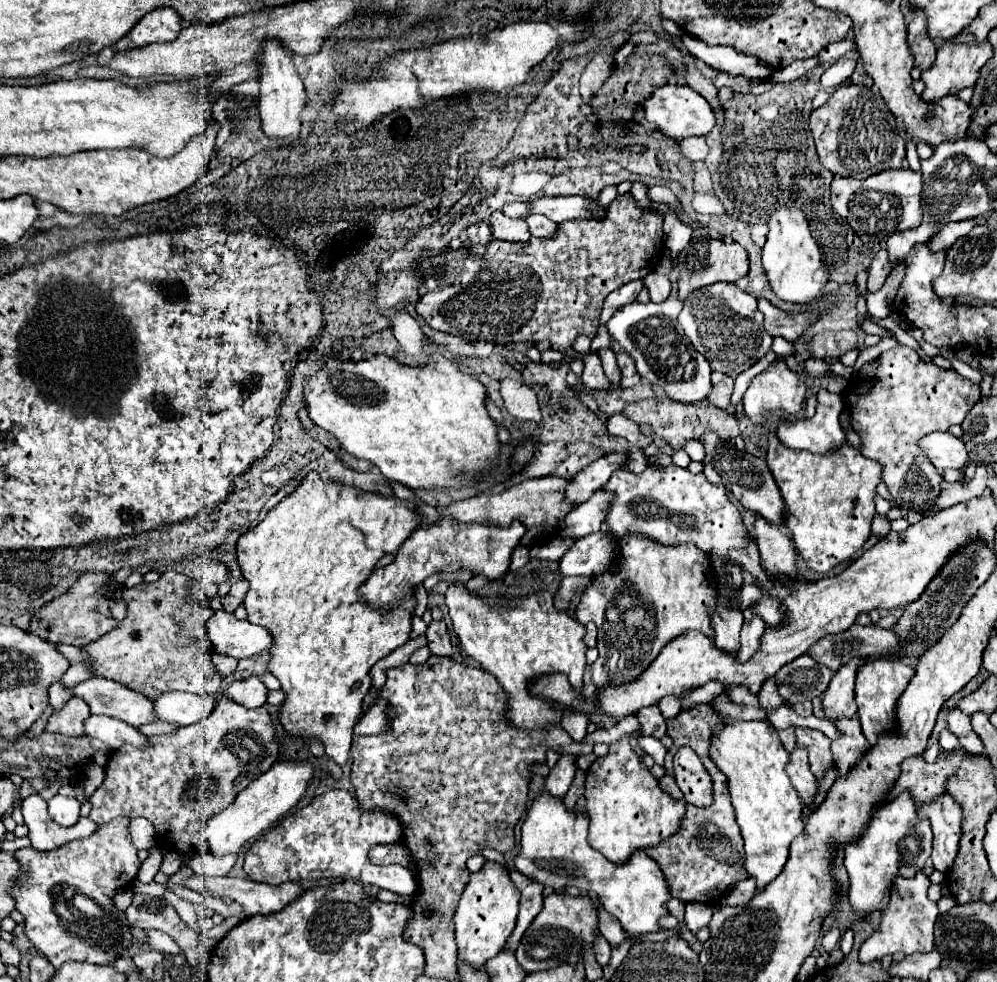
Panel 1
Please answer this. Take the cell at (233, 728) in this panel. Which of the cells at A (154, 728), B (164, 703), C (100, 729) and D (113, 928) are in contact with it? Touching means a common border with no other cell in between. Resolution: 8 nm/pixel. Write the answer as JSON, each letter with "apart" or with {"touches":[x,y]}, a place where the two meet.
{"A":{"touches":[162,733]},"B":{"touches":[202,718]},"C":{"touches":[131,744]},"D":{"touches":[114,818]}}

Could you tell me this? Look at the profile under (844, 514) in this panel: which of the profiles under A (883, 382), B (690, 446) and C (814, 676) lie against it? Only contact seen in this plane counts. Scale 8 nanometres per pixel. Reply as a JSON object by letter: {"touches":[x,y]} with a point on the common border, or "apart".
{"A":{"touches":[873,460]},"B":"apart","C":"apart"}

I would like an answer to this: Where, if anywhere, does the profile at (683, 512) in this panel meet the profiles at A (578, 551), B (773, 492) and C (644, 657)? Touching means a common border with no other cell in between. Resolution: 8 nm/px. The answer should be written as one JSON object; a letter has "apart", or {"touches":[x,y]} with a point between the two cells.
{"A":{"touches":[610,532]},"B":{"touches":[723,486]},"C":{"touches":[664,544]}}

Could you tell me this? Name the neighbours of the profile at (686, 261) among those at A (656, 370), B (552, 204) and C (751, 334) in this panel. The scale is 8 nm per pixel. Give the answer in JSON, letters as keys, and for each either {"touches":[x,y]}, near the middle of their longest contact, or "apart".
{"A":{"touches":[676,287]},"B":"apart","C":{"touches":[707,285]}}

